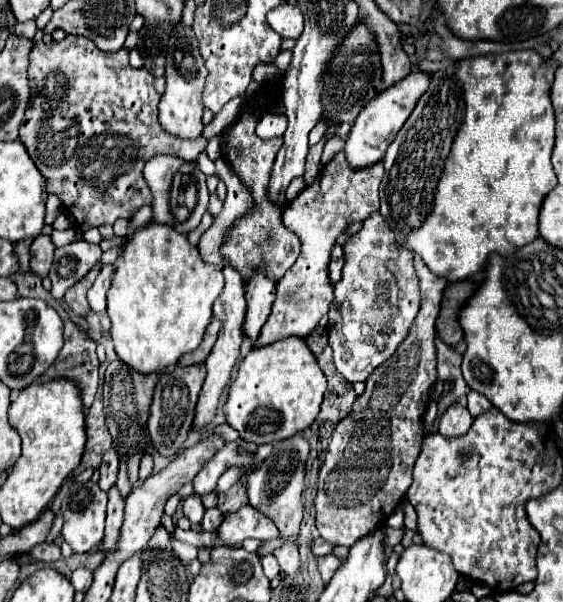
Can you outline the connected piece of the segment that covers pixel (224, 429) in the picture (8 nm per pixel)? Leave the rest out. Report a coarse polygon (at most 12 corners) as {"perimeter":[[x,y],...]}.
{"perimeter":[[227,423],[218,425],[213,432],[226,443],[235,441],[239,433]]}

